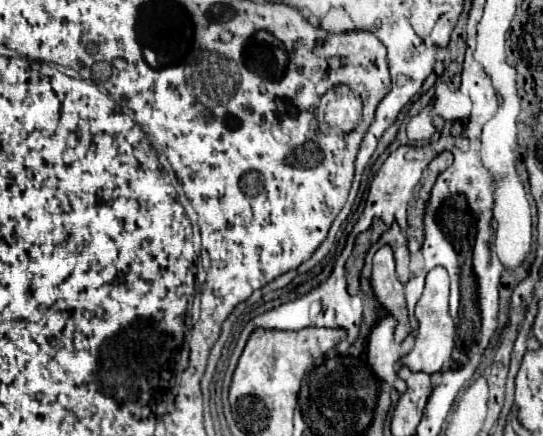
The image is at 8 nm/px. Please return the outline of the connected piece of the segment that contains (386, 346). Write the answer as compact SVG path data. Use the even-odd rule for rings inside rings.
M386 316L372 328L368 338L368 364L380 380L402 394L406 392L406 382L396 374L396 362L413 349L415 338L410 334L404 342L396 344L394 328L396 320L392 316Z

